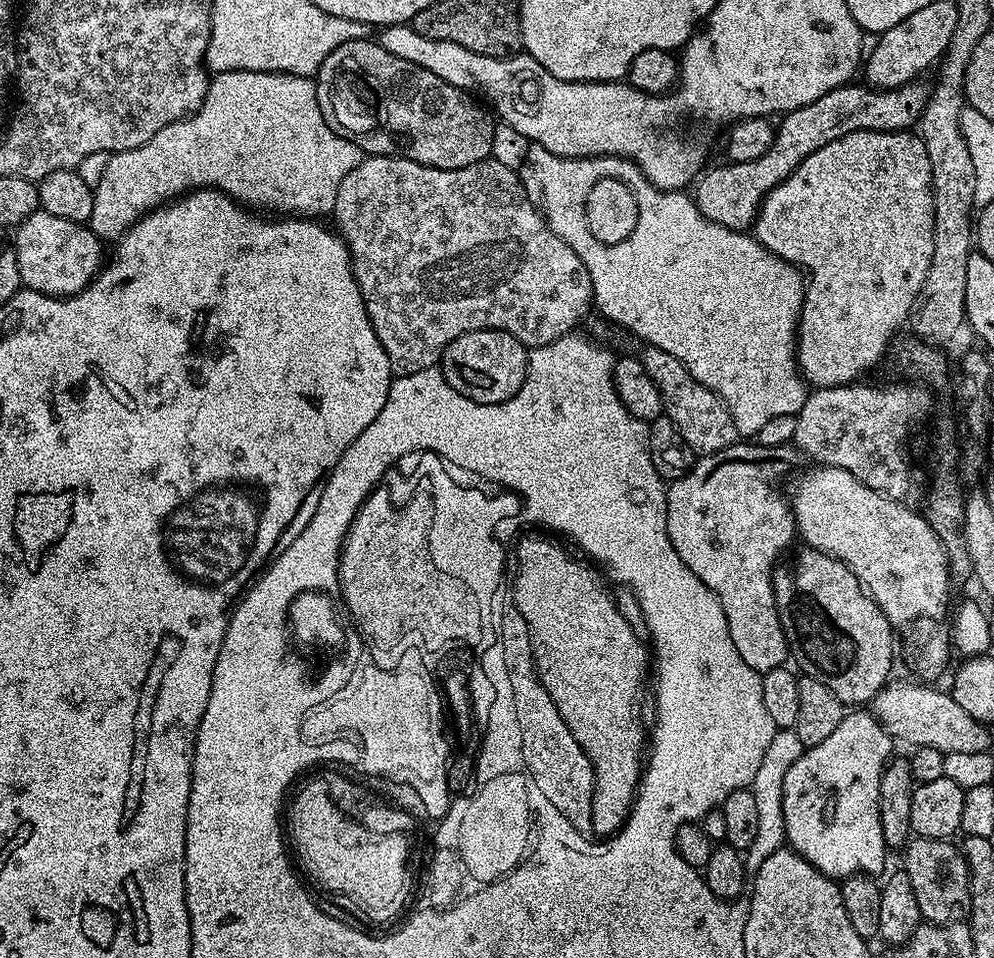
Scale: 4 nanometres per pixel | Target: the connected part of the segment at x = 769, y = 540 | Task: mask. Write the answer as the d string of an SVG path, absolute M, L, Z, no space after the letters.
M737 442L728 448L722 449L721 452L709 452L701 455L693 463L692 469L686 475L671 481L666 488L666 530L670 534L670 542L674 546L674 550L678 550L678 558L682 558L682 562L686 562L686 566L690 566L690 570L694 570L694 574L698 574L698 578L702 578L702 582L706 582L709 590L716 595L718 602L722 606L722 614L726 614L726 622L730 626L730 639L734 641L738 654L742 654L742 662L746 662L746 666L750 666L755 672L761 674L775 668L785 667L790 656L786 634L782 630L782 622L778 618L776 595L772 589L772 577L778 564L776 559L783 554L784 547L792 539L795 541L798 536L796 519L792 517L789 501L786 499L785 493L783 496L776 489L776 479L780 476L780 468L776 464L792 464L795 462L796 456L798 457L797 449L792 446L764 447L757 442Z

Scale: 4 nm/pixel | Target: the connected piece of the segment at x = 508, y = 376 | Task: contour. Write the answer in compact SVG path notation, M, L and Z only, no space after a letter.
M468 331L441 352L440 369L450 386L476 404L508 401L521 389L528 373L528 348L508 331Z

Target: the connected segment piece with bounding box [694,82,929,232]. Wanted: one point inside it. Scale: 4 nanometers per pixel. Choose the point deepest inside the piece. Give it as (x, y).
(731, 196)

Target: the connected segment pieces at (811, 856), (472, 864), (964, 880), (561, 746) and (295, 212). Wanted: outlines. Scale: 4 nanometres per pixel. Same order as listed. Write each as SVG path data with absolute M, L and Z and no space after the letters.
M852 710L844 715L842 722L838 722L838 727L829 734L822 742L804 749L798 760L786 770L786 778L782 782L782 818L784 819L784 839L787 847L797 852L806 862L813 864L822 874L833 878L843 878L846 876L858 876L861 874L877 874L884 868L884 852L886 845L882 838L882 824L878 814L878 786L884 773L884 766L893 755L893 737L888 735L888 731L876 721L876 717L868 710Z
M502 776L498 780L494 780L492 783L487 784L487 787L483 789L483 791L477 793L473 801L464 805L461 809L460 820L459 820L459 829L461 831L461 851L463 853L463 859L466 863L466 868L468 872L468 876L473 879L476 878L477 883L485 884L492 883L497 880L498 875L504 873L506 868L512 868L514 864L520 860L521 850L526 845L527 836L529 832L529 824L530 824L530 808L532 805L532 800L528 798L530 797L530 787L526 785L523 779L518 776Z
M916 836L909 839L903 849L904 864L902 871L910 878L910 883L914 888L914 897L918 898L918 910L921 917L929 924L954 924L963 921L968 915L970 906L970 878L968 877L968 867L964 861L964 853L959 847L952 845L951 839L935 840L925 836Z
M514 701L514 714L520 724L518 730L523 739L524 754L527 756L526 768L532 785L539 785L539 799L553 806L564 816L571 829L580 835L593 835L590 814L592 813L592 791L594 790L594 774L592 760L578 746L574 734L566 726L562 714L558 714L558 706L554 702L544 706L528 706Z
M217 72L209 79L206 98L197 112L190 116L185 116L183 120L162 126L150 142L146 142L137 148L131 148L125 152L114 152L108 157L108 165L102 174L101 181L94 188L94 214L90 221L90 227L95 236L99 236L101 241L115 242L140 221L142 216L148 215L154 208L159 208L165 202L187 193L189 190L199 190L202 188L215 188L217 192L224 192L232 197L237 204L247 206L252 210L263 210L268 214L287 214L292 218L320 218L331 213L334 202L338 198L338 186L342 186L342 178L354 166L358 166L364 161L365 153L349 137L341 134L333 125L328 123L328 119L322 114L318 106L318 94L316 93L315 79L307 76L295 76L289 72Z

